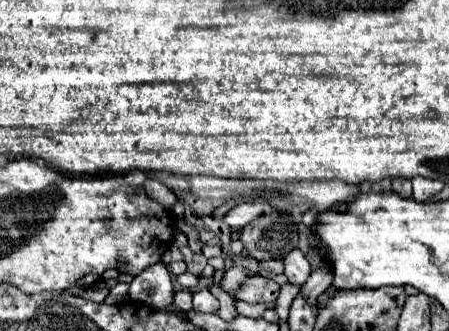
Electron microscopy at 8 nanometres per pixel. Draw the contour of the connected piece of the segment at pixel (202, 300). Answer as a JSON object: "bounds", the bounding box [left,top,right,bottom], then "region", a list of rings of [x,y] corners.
{"bounds":[193,289,219,313],"region":[[[201,289],[193,295],[193,309],[201,313],[217,313],[219,301],[211,295],[209,289]]]}

